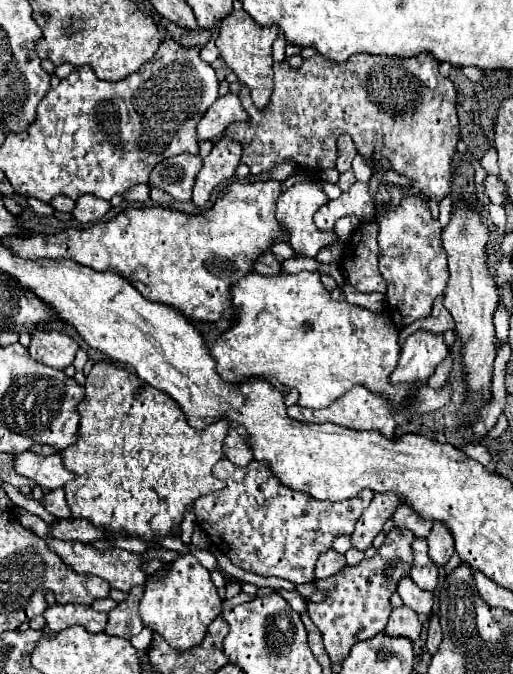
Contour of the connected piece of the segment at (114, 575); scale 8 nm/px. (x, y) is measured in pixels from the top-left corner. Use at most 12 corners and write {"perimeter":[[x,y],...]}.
{"perimeter":[[46,537],[74,571],[98,575],[112,589],[144,585],[138,553]]}

